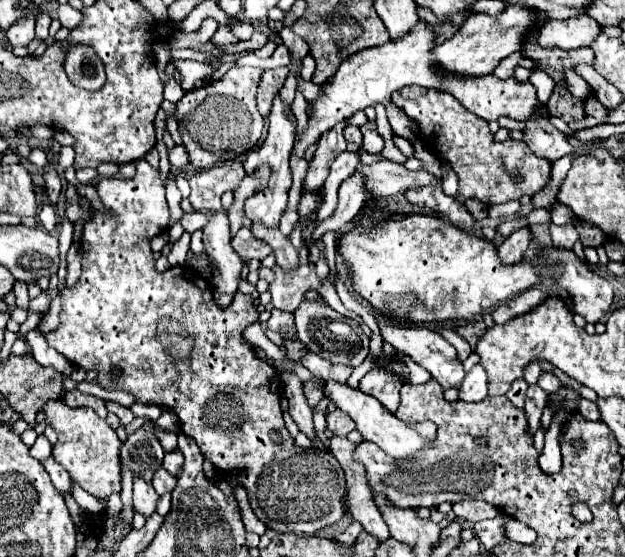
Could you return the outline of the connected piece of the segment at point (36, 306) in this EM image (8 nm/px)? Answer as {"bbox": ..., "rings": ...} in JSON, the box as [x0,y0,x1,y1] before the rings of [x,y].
{"bbox":[27,293,49,313],"rings":[[[41,293],[37,299],[31,299],[29,301],[29,307],[27,307],[27,311],[41,311],[41,313],[47,313],[49,311],[49,299],[47,299],[47,295],[45,293]]]}

